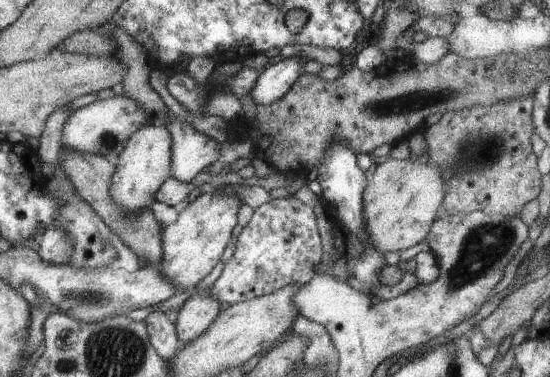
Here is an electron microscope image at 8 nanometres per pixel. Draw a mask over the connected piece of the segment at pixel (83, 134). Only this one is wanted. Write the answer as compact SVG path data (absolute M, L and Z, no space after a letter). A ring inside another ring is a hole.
M116 95L110 99L95 100L89 105L75 109L61 127L60 151L77 151L89 155L120 155L133 133L152 118L145 117L145 111L129 97Z

